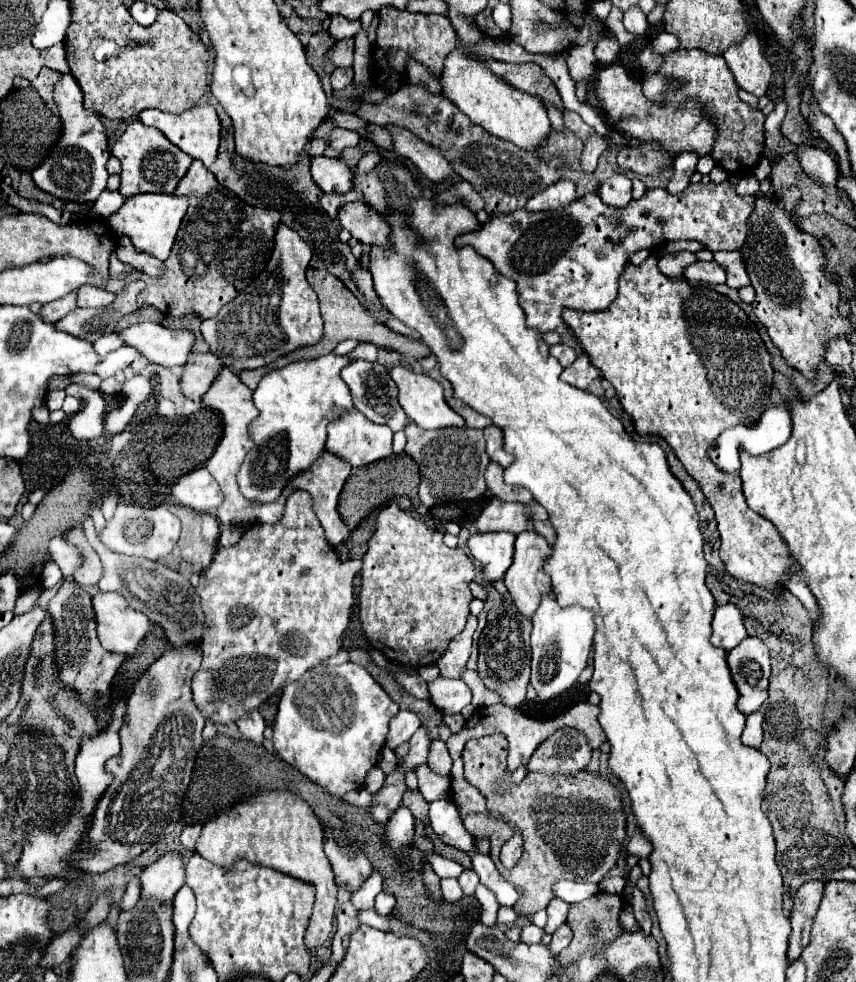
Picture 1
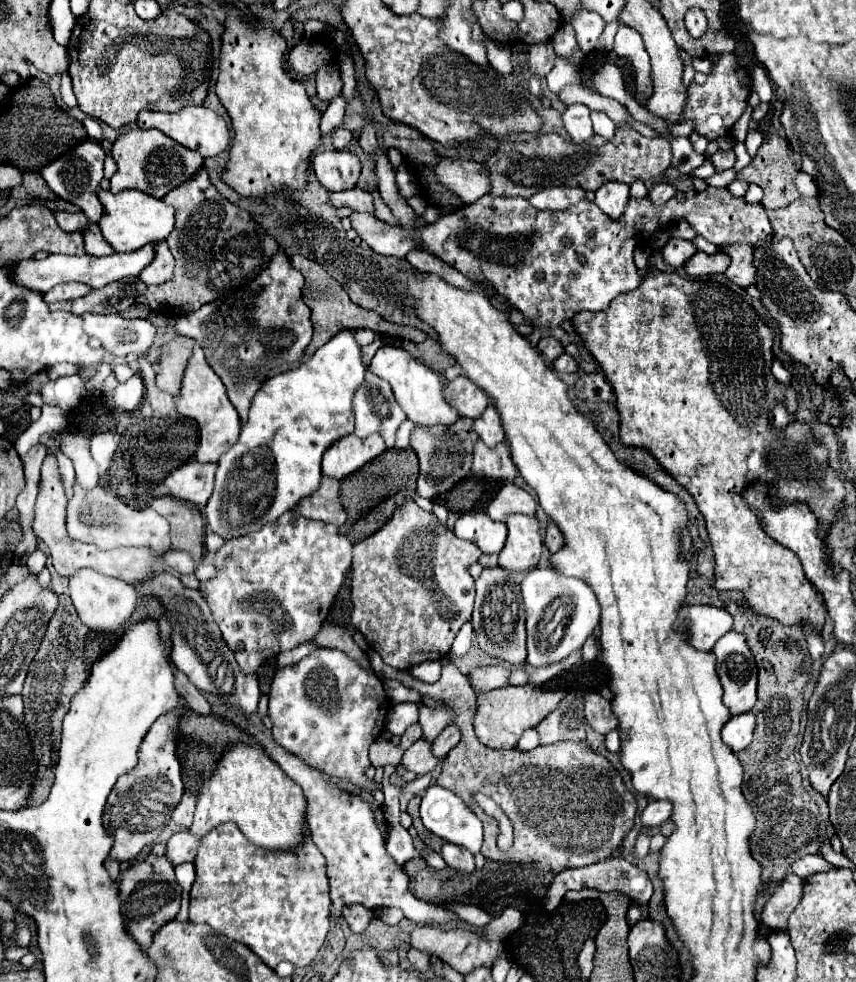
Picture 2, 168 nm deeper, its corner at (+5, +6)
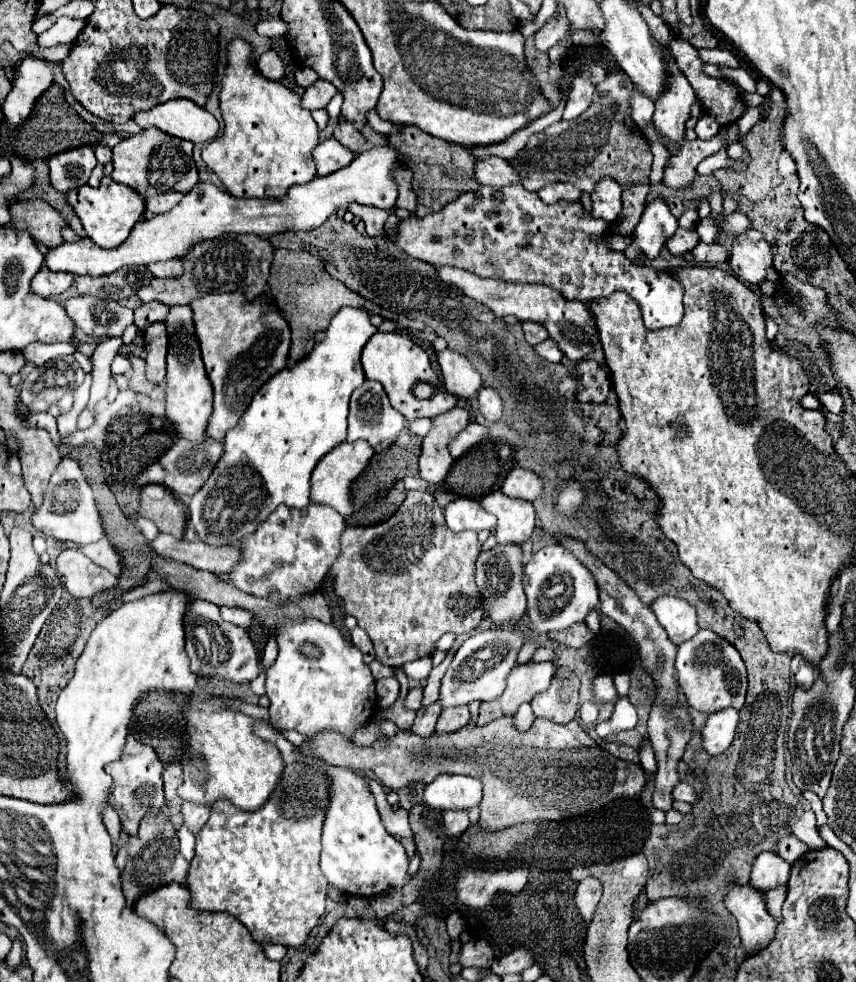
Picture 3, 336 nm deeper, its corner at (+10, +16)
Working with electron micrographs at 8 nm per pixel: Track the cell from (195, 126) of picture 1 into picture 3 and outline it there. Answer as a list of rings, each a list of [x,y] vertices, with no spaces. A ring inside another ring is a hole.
[[[180,98],[158,104],[152,110],[138,112],[134,116],[134,122],[142,130],[158,128],[170,136],[190,140],[194,144],[214,140],[220,128],[218,120],[210,112],[206,112],[190,100]]]

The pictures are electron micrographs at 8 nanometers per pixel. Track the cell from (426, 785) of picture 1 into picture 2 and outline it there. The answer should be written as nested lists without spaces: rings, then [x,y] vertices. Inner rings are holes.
[[[417,740],[413,746],[409,746],[403,752],[403,758],[397,768],[405,768],[409,772],[415,772],[417,776],[429,774],[437,764],[437,758],[431,754],[431,744]]]

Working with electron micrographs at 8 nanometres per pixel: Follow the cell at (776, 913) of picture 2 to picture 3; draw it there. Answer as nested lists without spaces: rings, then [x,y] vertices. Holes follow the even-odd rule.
[[[762,852],[754,858],[752,872],[750,872],[750,884],[756,890],[768,892],[770,888],[778,884],[788,884],[788,878],[790,878],[790,864],[784,862],[778,854]]]

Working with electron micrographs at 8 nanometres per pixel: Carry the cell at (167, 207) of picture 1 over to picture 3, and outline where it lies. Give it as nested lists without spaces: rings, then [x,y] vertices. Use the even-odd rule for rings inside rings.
[[[110,176],[102,178],[100,188],[92,188],[86,184],[78,190],[68,192],[66,202],[80,218],[86,230],[86,236],[100,248],[116,248],[118,244],[122,244],[122,240],[126,240],[126,236],[130,234],[130,228],[142,218],[142,212],[144,212],[144,200],[132,188],[126,188],[120,182],[114,182]]]

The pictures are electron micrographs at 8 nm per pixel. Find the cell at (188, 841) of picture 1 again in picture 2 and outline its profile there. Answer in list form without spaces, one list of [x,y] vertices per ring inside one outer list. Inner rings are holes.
[[[185,792],[183,798],[181,798],[181,802],[179,802],[179,806],[173,810],[173,822],[175,822],[179,828],[187,830],[187,828],[191,826],[191,822],[193,822],[193,812],[195,812],[195,802],[197,802],[197,798],[195,798],[193,794]]]

